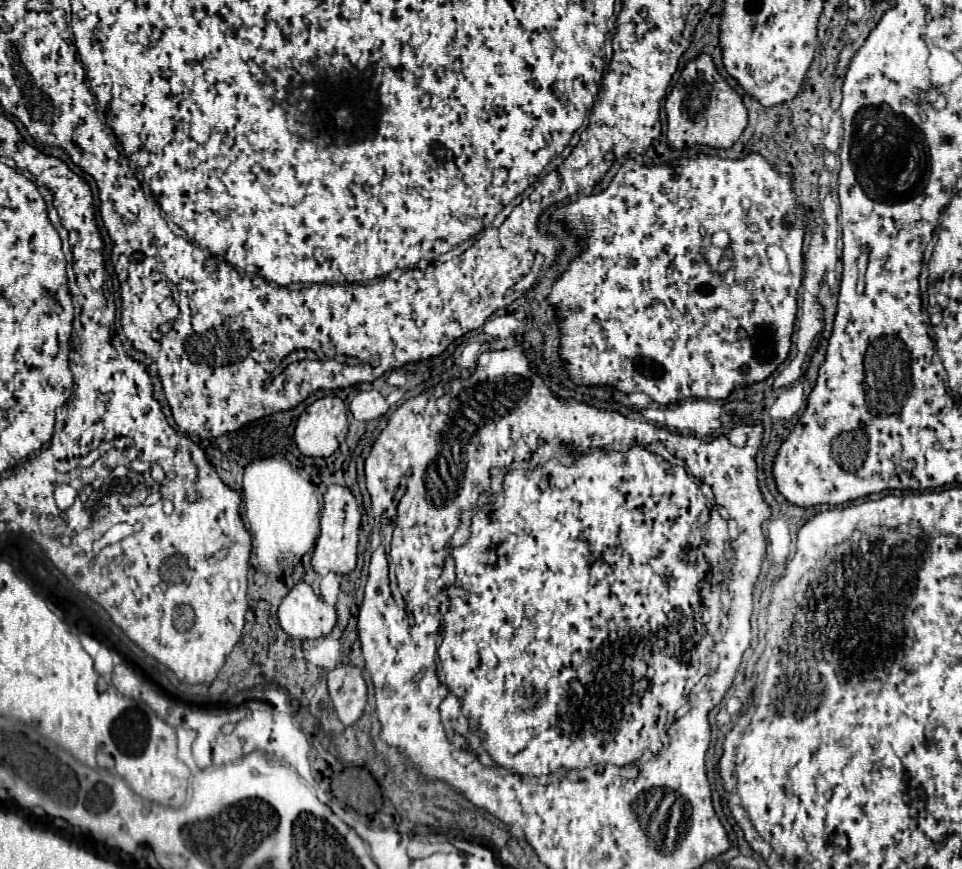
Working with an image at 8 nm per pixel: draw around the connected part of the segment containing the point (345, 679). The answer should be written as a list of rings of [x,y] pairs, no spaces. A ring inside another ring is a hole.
[[[340,663],[328,673],[328,691],[338,719],[348,727],[356,725],[364,715],[364,705],[368,701],[368,685],[362,671],[356,665]]]

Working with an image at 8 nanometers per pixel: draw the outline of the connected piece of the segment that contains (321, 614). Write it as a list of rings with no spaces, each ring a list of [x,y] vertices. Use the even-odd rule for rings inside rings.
[[[304,581],[294,585],[278,607],[280,627],[296,639],[318,639],[336,625],[336,609],[318,597]]]

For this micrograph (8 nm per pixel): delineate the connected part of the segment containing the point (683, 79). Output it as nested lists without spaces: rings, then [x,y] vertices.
[[[702,53],[680,71],[680,77],[666,99],[668,115],[668,145],[672,149],[684,149],[690,145],[708,147],[732,147],[732,143],[742,135],[748,123],[748,111],[740,95],[726,83],[718,73],[712,55]]]

